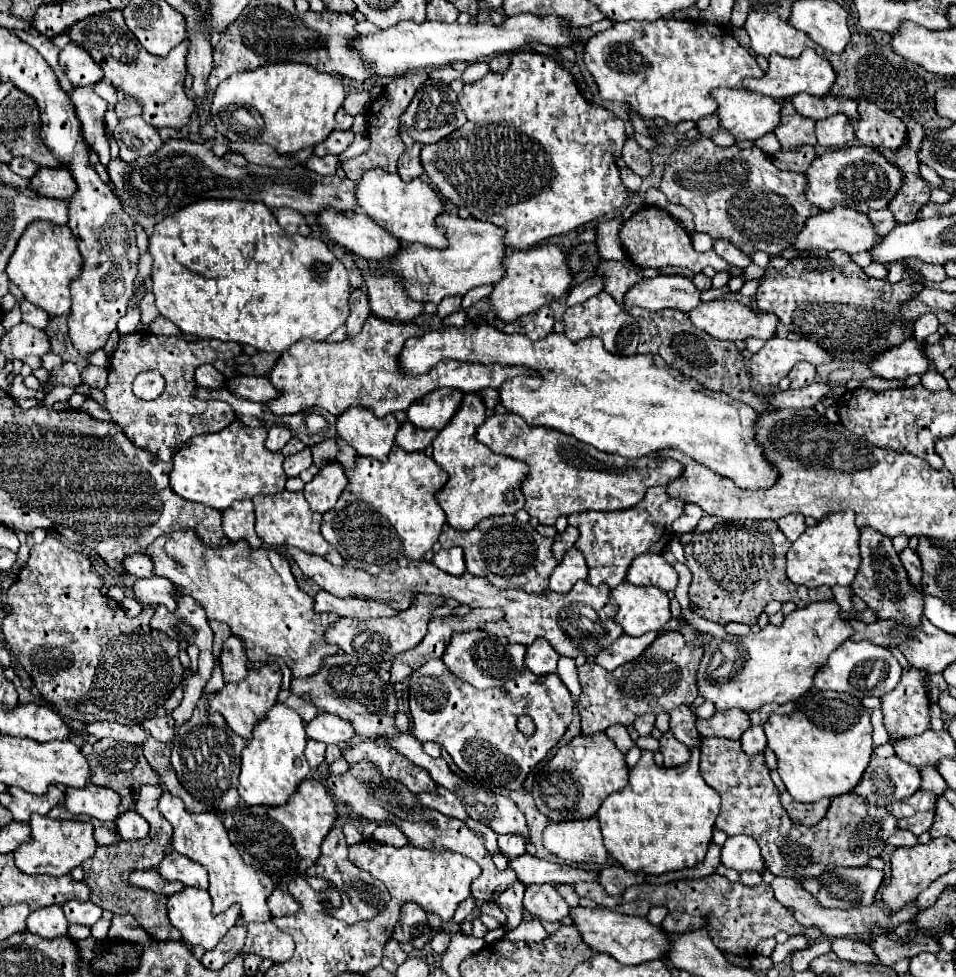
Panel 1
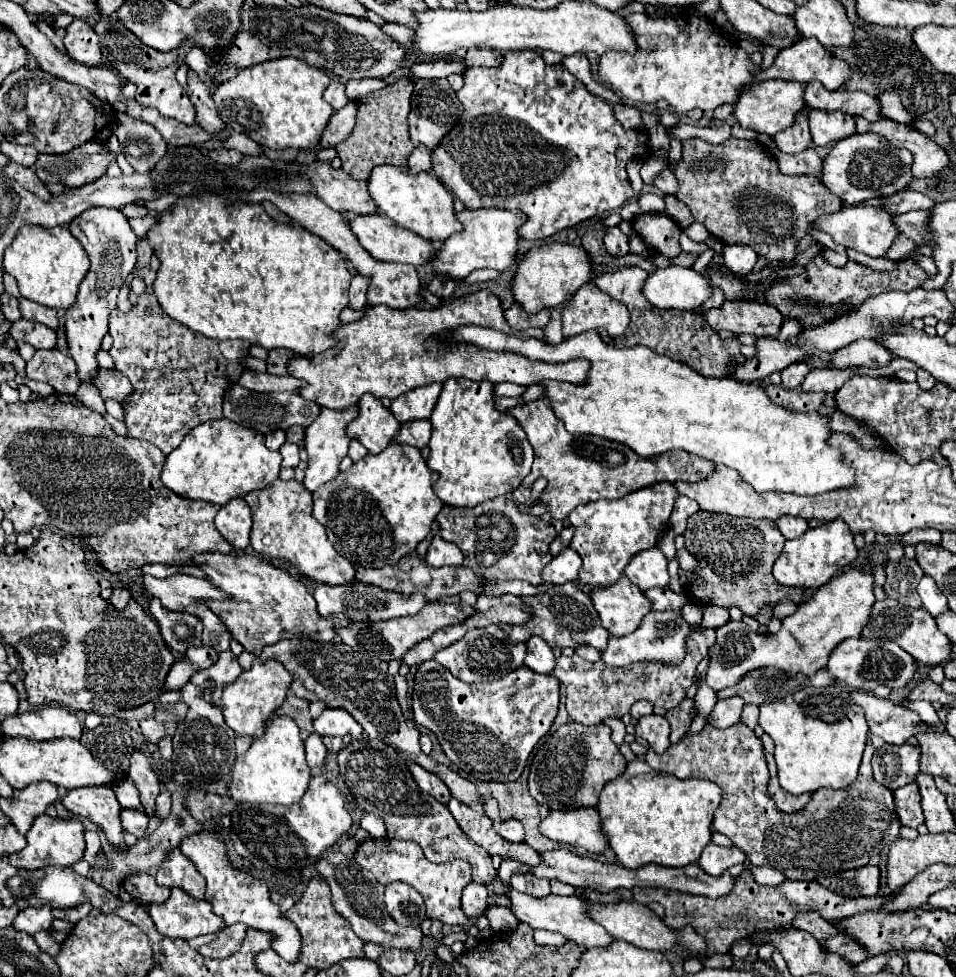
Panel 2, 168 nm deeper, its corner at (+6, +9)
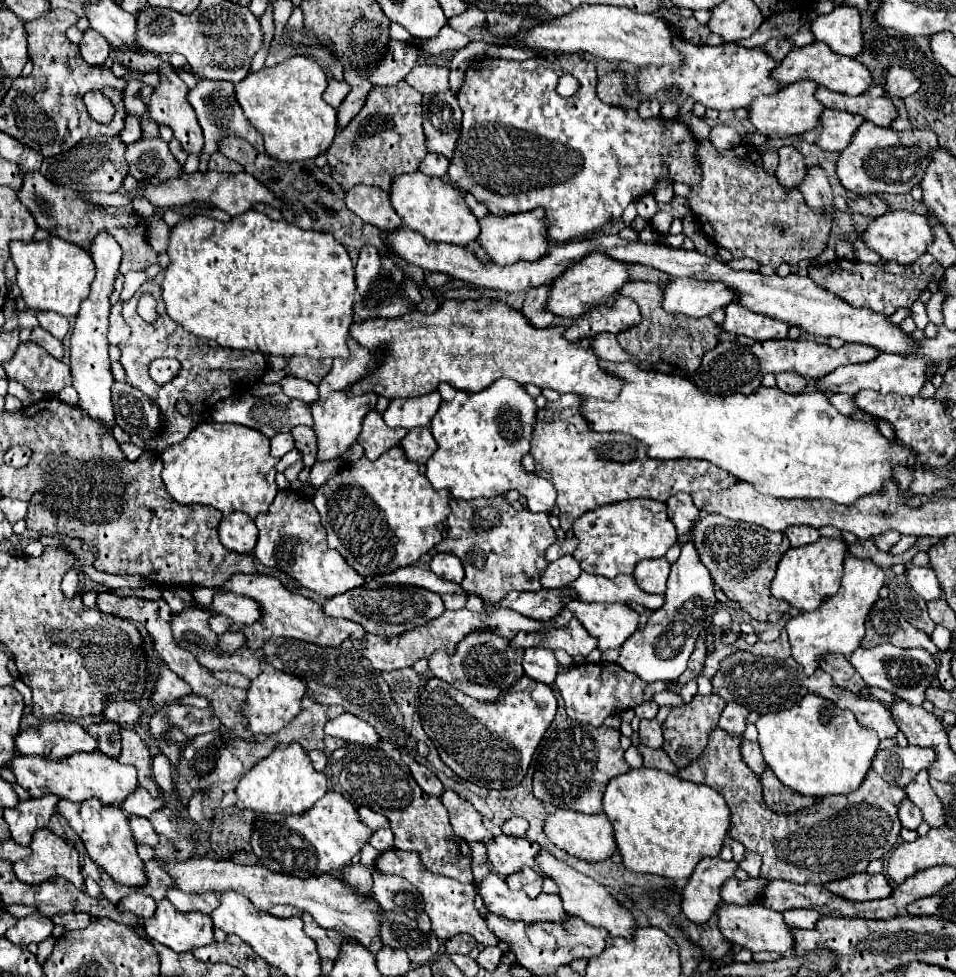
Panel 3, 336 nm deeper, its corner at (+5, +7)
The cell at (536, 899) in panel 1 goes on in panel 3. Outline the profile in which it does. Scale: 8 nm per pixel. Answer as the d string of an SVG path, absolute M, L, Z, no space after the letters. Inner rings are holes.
M523 867L521 871L509 875L505 879L505 883L511 887L511 889L521 889L525 891L529 897L537 897L541 893L541 883L543 883L543 877L533 871L531 867Z

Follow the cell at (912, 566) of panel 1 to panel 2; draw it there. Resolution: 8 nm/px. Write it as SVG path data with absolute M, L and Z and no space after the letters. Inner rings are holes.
M908 557L886 563L886 595L908 607L922 607L918 597L918 583L924 577L922 567Z

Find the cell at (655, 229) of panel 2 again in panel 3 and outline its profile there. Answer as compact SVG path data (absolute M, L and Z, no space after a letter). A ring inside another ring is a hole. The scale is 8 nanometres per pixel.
M659 211L653 219L651 219L651 225L661 233L661 235L667 235L669 233L669 227L671 227L671 221L673 221L673 215L669 211Z

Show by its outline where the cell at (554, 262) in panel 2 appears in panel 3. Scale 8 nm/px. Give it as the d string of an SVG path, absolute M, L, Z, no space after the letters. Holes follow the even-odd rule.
M593 253L593 255L587 255L585 259L581 259L579 263L575 263L571 269L567 269L567 273L563 273L559 279L555 279L551 283L553 291L551 291L551 299L549 299L547 307L549 307L549 311L553 311L559 317L581 317L597 305L613 307L615 295L629 281L631 281L629 269L625 263L613 259L605 253Z

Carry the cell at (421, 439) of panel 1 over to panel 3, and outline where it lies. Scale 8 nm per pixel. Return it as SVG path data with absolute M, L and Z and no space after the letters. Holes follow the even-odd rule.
M415 427L407 433L403 443L399 443L405 451L405 457L417 465L427 463L427 459L437 451L437 443L431 435L429 427Z

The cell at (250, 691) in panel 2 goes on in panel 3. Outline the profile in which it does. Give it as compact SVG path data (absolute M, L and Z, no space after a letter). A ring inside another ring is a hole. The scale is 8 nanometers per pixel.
M261 661L261 675L255 677L251 681L251 687L247 689L247 703L243 707L243 715L249 721L249 731L255 735L271 735L281 731L287 723L293 721L295 715L301 713L301 699L305 697L307 685L283 671L277 671L273 665L269 665L267 661Z

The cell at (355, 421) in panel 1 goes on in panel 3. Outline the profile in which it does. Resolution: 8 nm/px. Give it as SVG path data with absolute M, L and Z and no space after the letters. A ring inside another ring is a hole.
M369 411L363 419L363 429L357 437L357 443L365 449L367 459L375 461L387 449L399 445L399 441L407 435L403 429L389 429L377 411Z

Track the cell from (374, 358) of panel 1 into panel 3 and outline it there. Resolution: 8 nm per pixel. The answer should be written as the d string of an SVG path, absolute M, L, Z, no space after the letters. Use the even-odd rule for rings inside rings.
M443 301L439 311L435 313L405 313L403 317L377 317L367 319L351 325L351 337L357 339L367 349L377 349L381 345L391 345L387 359L381 367L377 367L371 377L375 375L375 385L367 385L367 381L357 383L351 387L349 393L377 393L385 395L387 399L395 397L419 397L425 395L437 385L449 383L455 389L461 391L483 391L499 377L509 377L519 381L521 385L533 383L541 389L549 387L557 393L575 393L581 397L593 397L601 401L613 401L619 397L619 391L623 387L623 379L609 375L599 367L599 357L591 349L591 339L581 339L577 343L571 343L563 337L565 325L551 325L545 329L533 327L521 311L511 309L509 305L501 301Z

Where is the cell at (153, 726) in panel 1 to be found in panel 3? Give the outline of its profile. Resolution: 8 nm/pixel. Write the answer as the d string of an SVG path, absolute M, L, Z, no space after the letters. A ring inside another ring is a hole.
M111 701L103 707L103 717L117 725L133 725L141 717L141 709L133 701Z

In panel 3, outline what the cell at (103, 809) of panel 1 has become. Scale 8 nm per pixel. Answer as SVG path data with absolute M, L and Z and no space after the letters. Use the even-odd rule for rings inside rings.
M61 799L59 801L59 813L67 819L71 829L81 837L89 857L103 869L115 883L131 885L131 887L143 887L147 883L145 863L137 855L137 843L133 839L129 819L123 815L119 807L103 807L99 801L87 801L87 803L71 803Z

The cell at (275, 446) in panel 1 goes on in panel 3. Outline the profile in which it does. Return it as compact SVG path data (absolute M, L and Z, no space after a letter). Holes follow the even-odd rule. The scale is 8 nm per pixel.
M277 433L275 437L271 437L271 455L273 457L281 459L291 449L293 449L293 437L291 437L291 433Z

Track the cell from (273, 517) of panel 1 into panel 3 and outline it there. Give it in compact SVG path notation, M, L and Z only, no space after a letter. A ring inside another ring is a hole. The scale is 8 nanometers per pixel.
M279 491L269 511L255 517L255 525L259 529L255 557L265 567L277 567L285 571L289 577L297 579L303 587L315 591L317 595L331 599L365 583L363 577L351 569L335 549L327 547L327 533L323 531L319 513L315 505L299 491Z

